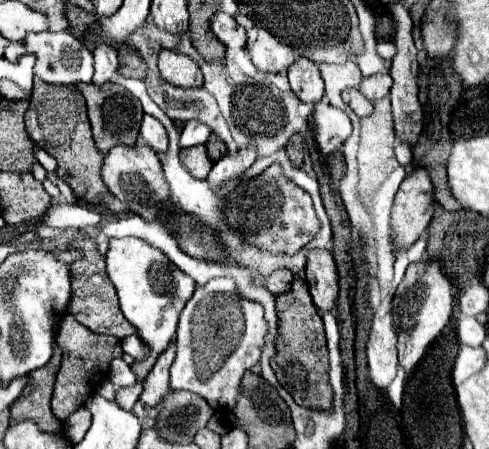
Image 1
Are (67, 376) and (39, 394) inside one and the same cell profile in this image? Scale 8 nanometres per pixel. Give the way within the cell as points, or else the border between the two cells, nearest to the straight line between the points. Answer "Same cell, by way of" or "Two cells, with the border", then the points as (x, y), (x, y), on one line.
Two cells, with the border (56, 343), (60, 346), (61, 349), (61, 365), (54, 385), (51, 400), (51, 408), (53, 414), (60, 421), (64, 422)

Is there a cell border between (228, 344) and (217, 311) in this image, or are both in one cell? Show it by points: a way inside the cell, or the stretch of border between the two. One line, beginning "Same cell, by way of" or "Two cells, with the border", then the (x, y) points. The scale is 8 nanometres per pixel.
Same cell, by way of (227, 326)

